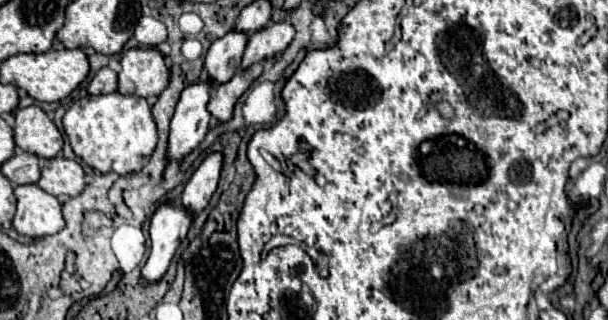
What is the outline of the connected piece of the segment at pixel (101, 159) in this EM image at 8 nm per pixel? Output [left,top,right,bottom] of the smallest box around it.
[63,92,157,176]

